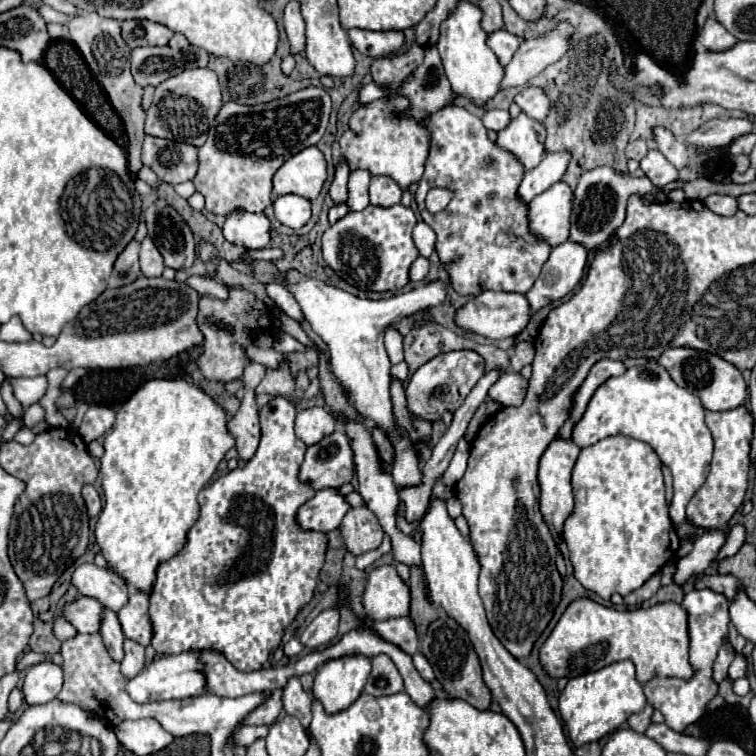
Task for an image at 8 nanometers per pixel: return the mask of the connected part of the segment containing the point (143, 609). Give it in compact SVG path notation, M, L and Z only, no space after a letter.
M131 591L131 601L117 613L119 623L127 639L133 639L147 647L153 637L153 629L149 625L149 595Z

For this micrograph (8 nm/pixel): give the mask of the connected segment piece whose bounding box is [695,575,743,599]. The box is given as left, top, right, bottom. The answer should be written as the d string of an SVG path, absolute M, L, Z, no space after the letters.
M701 575L695 585L701 587L703 581L705 581L705 587L725 595L727 599L733 599L733 593L737 593L737 589L743 589L741 583L737 581L737 577L733 577L733 575Z

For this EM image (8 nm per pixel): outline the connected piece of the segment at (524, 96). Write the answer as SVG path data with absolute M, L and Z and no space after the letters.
M527 87L527 89L523 89L521 93L515 95L513 101L515 101L515 103L521 107L521 111L523 111L527 117L531 117L531 119L543 121L545 115L549 113L549 99L547 99L547 97L543 95L543 91L537 89L537 87Z

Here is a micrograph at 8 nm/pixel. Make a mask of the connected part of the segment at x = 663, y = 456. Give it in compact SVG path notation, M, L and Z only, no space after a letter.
M649 361L647 365L637 365L627 369L623 375L619 377L609 377L591 397L583 417L573 425L573 435L571 439L579 445L579 447L589 447L609 435L627 435L639 441L649 443L655 453L659 455L659 459L671 469L673 475L673 503L671 503L671 521L673 525L679 525L685 519L685 507L689 503L689 499L697 493L697 489L705 483L705 477L709 473L709 463L711 463L711 455L713 455L713 437L705 425L705 409L701 407L701 401L697 395L689 393L687 389L679 387L669 373L657 363L657 361Z

